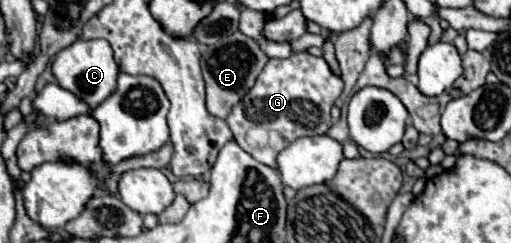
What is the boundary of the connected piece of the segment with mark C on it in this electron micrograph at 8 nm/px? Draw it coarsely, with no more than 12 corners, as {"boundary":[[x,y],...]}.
{"boundary":[[105,39],[61,49],[51,73],[93,111],[117,89]]}

